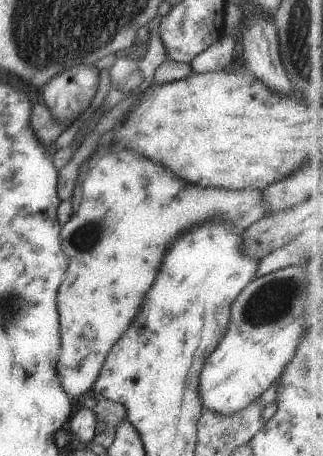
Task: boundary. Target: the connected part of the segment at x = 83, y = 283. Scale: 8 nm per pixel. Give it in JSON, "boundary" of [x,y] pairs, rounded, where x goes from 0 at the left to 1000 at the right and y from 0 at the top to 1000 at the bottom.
{"boundary":[[[359,318],[291,331],[254,357],[217,443],[223,474],[183,511],[192,522],[192,553],[211,561],[211,588],[173,654],[186,689],[186,765],[170,811],[192,857],[229,879],[282,857],[341,763],[378,739],[427,686],[446,645],[486,601],[514,535],[554,515],[551,504],[672,476],[712,489],[715,502],[743,511],[817,476],[827,452],[814,450],[814,421],[805,417],[588,408],[533,386],[526,377],[502,373],[489,360],[471,360],[412,331]]]}

